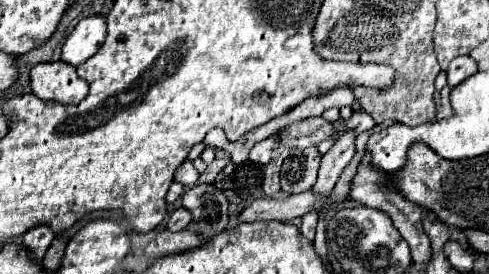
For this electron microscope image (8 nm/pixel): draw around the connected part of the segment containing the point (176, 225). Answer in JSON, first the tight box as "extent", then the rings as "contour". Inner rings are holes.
{"extent":[168,208,192,232],"contour":[[[178,208],[178,210],[172,212],[172,216],[170,216],[170,220],[168,220],[168,228],[170,228],[172,232],[178,232],[178,230],[186,228],[190,222],[192,222],[192,214],[190,214],[186,208]]]}

